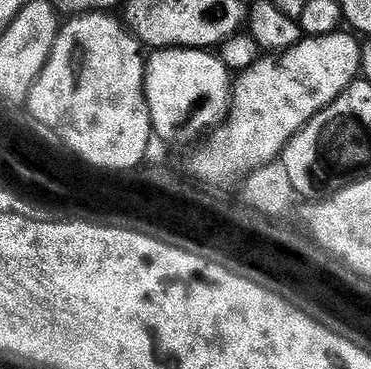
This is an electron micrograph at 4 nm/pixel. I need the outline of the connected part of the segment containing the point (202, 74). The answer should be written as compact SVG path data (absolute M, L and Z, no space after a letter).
M167 47L154 50L148 56L145 65L145 100L164 135L172 135L173 130L185 124L188 114L192 115L193 126L199 127L205 107L211 104L220 107L229 96L231 72L216 54L208 50Z

